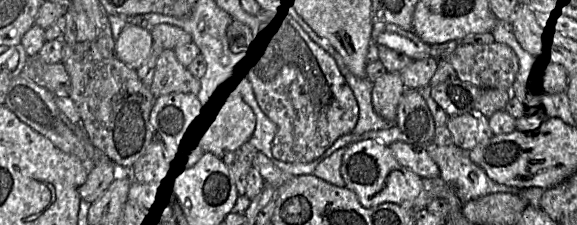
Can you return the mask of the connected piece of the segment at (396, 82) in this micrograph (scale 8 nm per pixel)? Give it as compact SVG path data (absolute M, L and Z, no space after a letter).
M386 72L373 82L373 108L389 124L395 125L397 107L404 91L405 86L399 72Z

